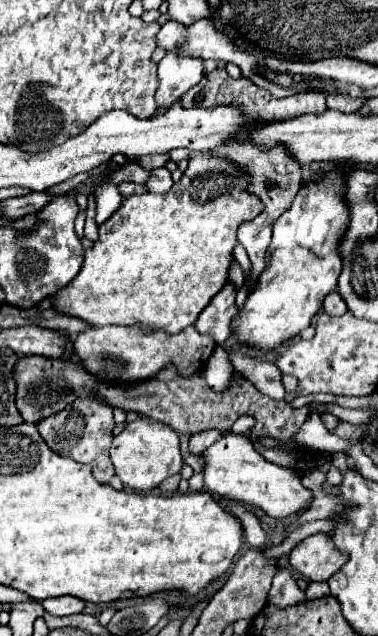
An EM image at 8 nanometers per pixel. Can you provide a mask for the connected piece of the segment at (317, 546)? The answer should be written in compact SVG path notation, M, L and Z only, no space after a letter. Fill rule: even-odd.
M323 533L307 537L289 553L291 567L309 581L327 581L345 561L347 555L343 555Z

